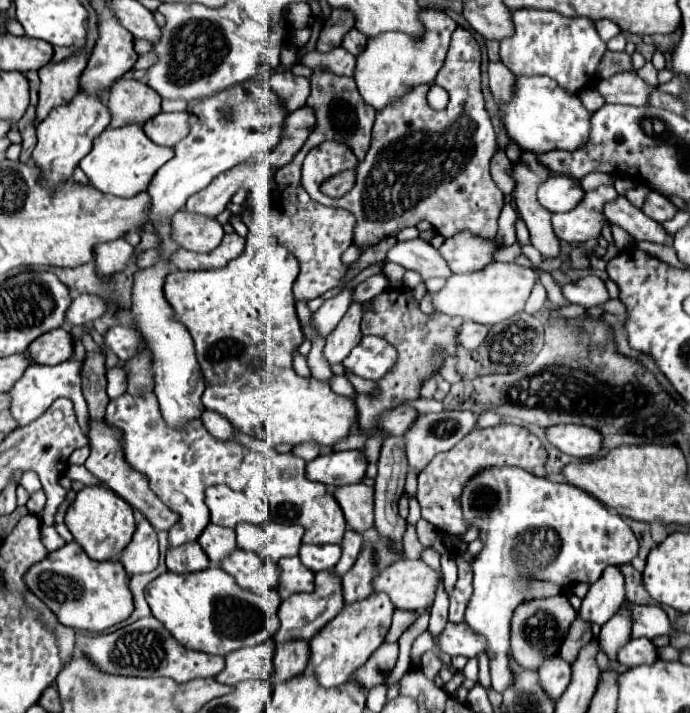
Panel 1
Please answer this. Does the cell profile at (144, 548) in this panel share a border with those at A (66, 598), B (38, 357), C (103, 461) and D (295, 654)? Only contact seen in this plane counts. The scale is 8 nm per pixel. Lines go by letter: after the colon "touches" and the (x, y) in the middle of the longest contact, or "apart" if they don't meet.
A: touches (124, 568)
B: apart
C: touches (148, 520)
D: apart

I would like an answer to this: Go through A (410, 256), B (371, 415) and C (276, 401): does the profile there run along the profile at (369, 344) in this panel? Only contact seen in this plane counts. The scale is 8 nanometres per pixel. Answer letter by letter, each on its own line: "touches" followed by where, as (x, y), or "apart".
A: apart
B: touches (391, 345)
C: apart

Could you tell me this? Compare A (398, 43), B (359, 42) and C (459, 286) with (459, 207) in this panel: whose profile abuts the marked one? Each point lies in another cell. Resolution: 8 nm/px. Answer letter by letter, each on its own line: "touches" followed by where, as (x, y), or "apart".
A: touches (403, 95)
B: apart
C: apart

